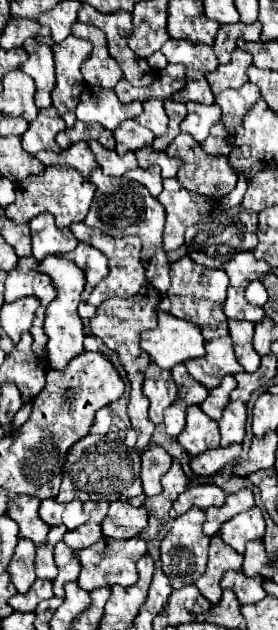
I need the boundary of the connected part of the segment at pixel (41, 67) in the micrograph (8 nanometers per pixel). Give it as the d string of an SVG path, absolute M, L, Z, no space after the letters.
M26 39L22 47L30 57L20 65L20 69L36 81L36 105L40 109L50 107L50 91L54 89L54 57L50 53L50 47L36 43L34 39Z

